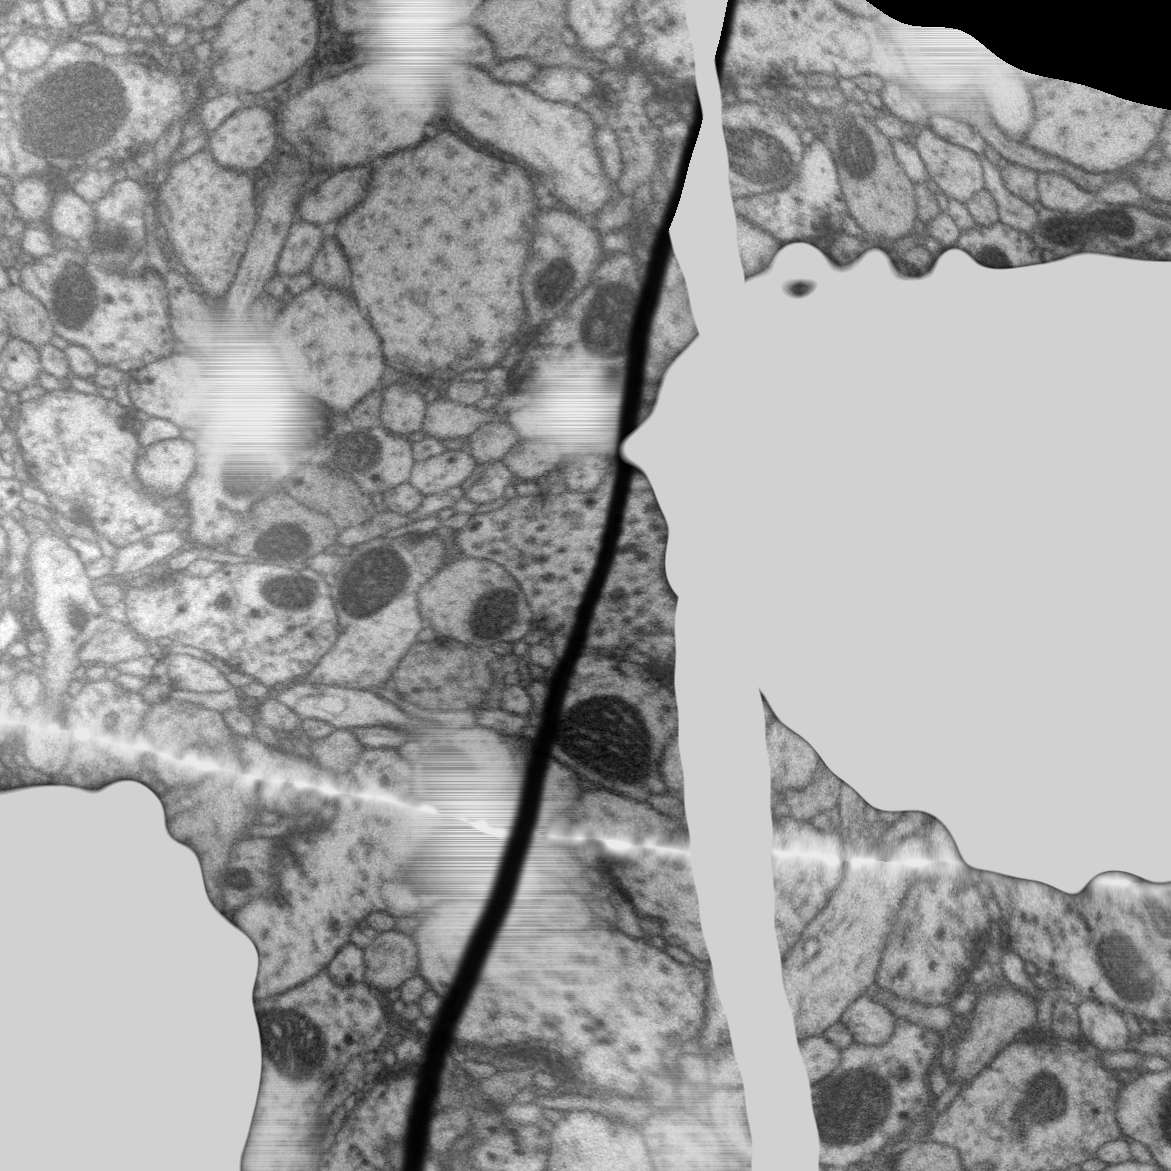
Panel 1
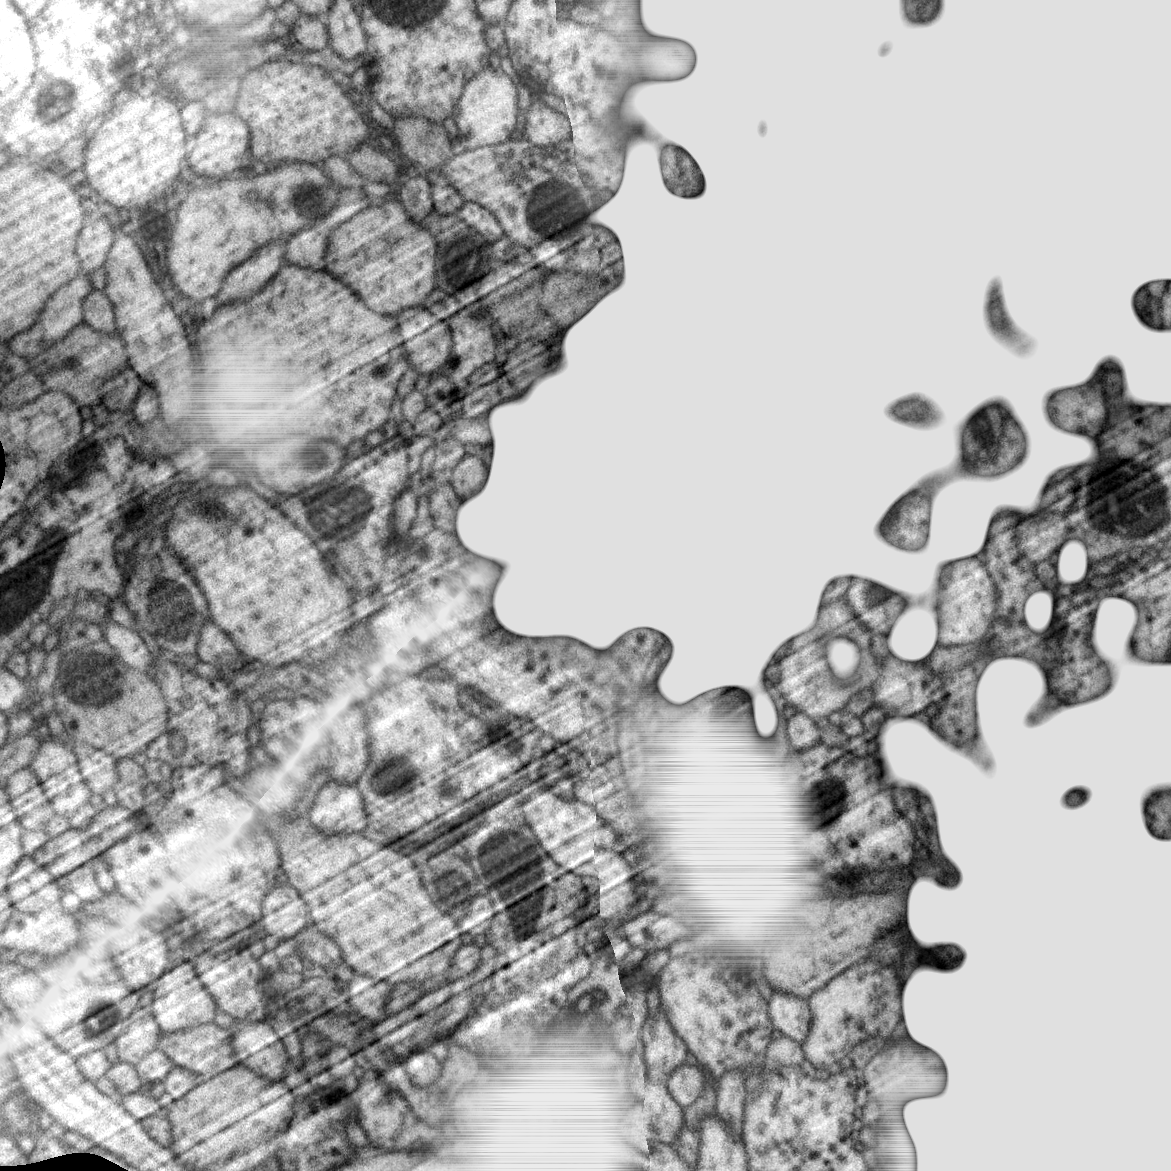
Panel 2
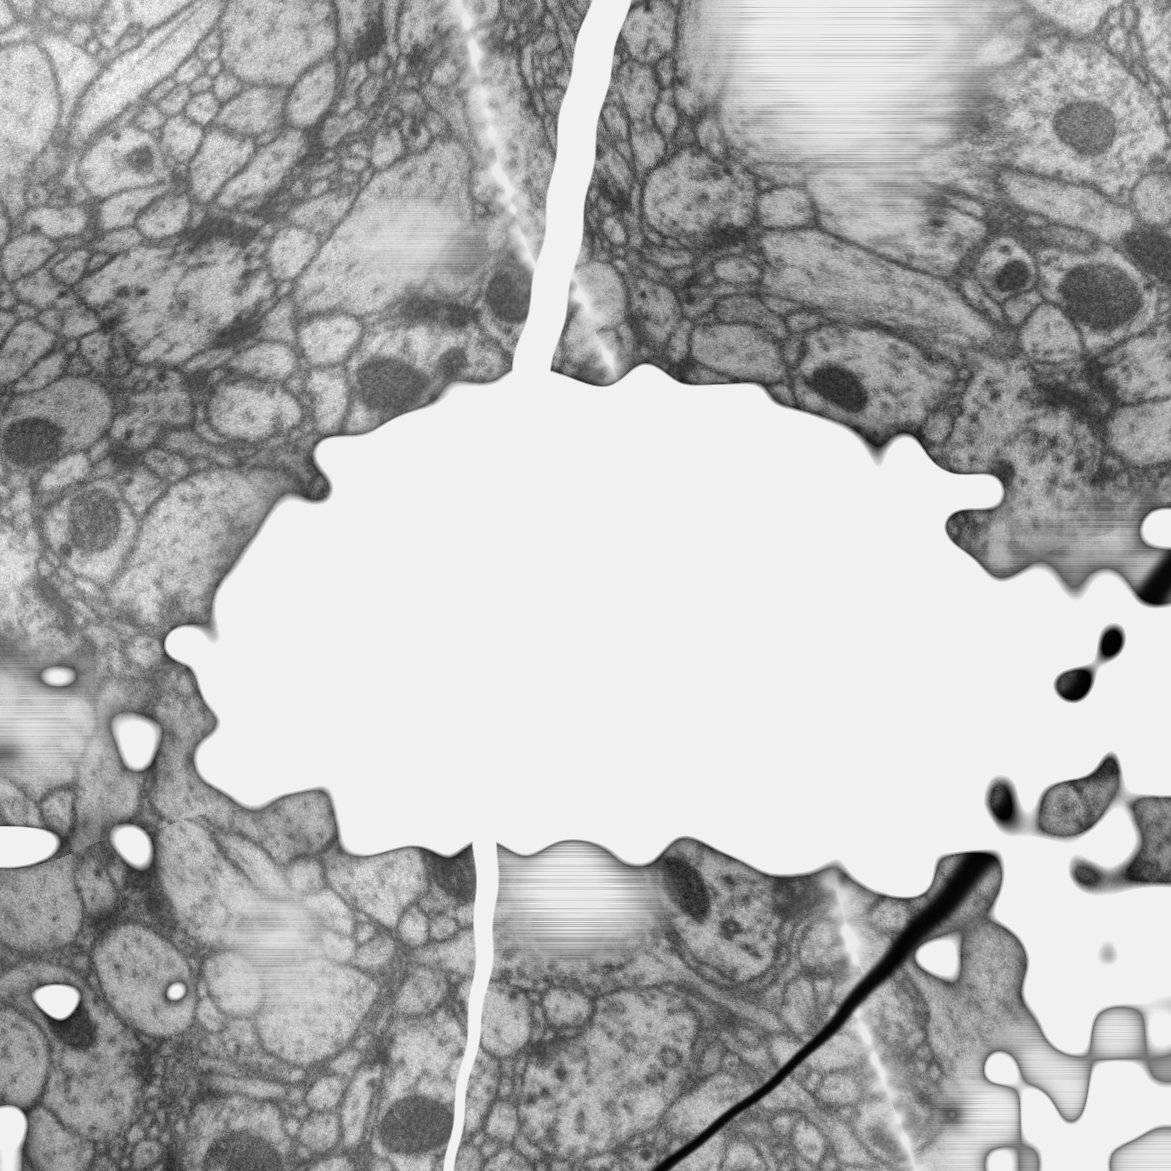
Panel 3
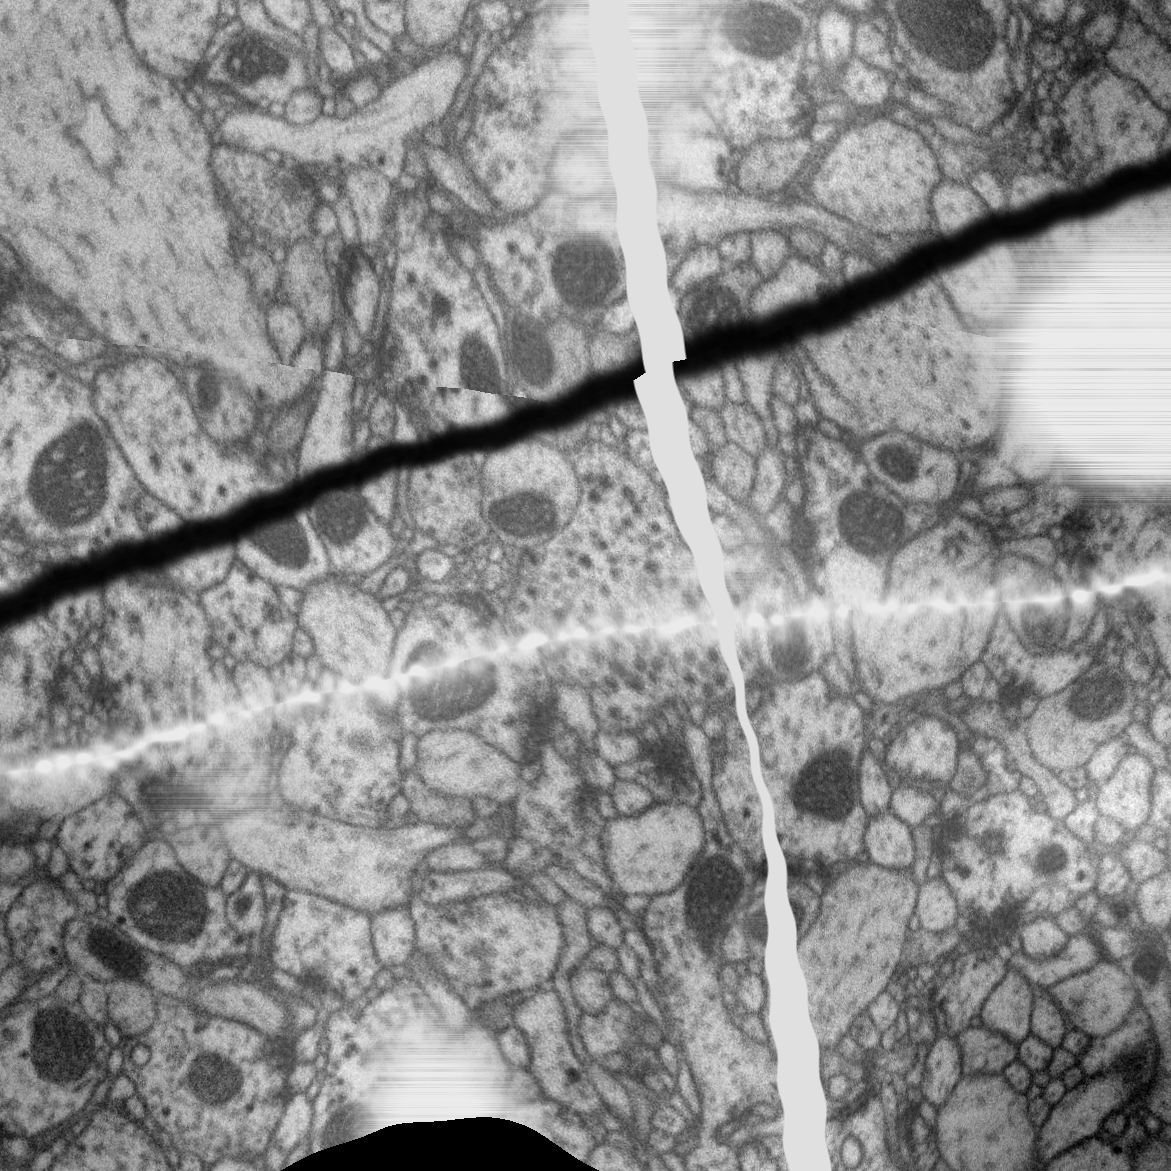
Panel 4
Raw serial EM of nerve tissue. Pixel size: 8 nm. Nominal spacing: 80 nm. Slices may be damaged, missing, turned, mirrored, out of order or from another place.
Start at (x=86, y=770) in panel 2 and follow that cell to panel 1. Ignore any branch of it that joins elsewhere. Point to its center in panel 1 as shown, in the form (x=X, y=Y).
(x=907, y=157)

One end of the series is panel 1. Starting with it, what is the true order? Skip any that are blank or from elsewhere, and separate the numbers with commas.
1, 4, 3, 2

